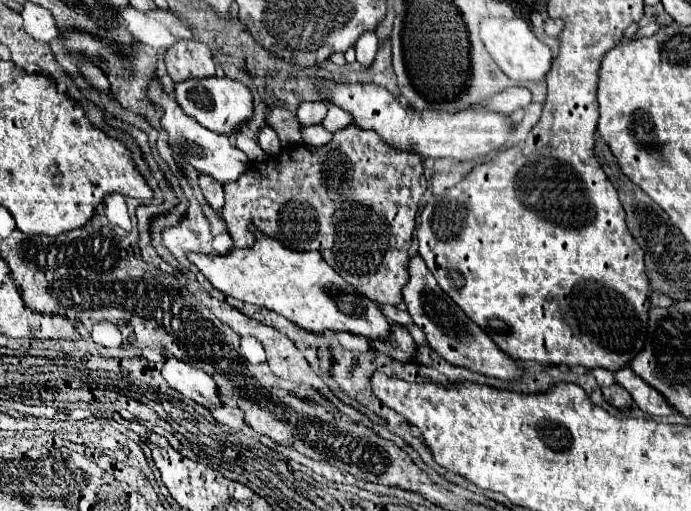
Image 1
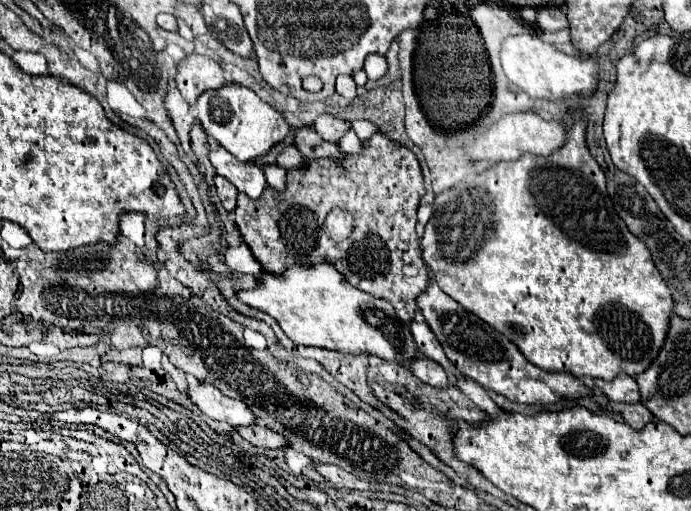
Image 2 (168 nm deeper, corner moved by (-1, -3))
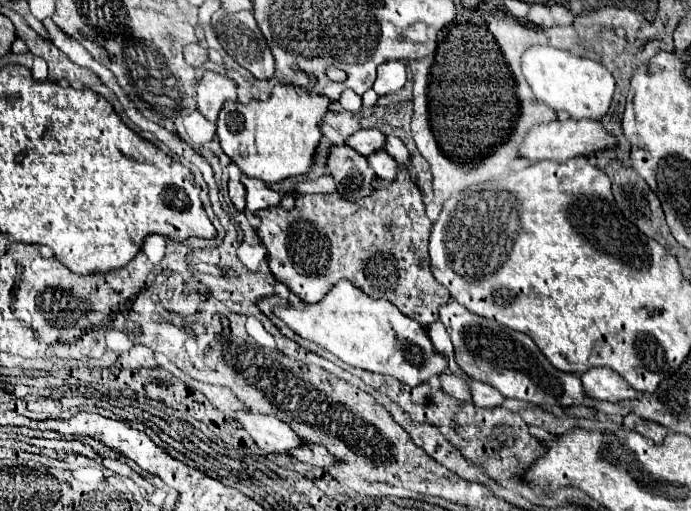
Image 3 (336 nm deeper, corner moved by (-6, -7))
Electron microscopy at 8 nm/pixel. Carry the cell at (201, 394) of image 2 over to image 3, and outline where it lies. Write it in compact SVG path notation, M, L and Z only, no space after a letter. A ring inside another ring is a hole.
M248 410L248 412L236 412L234 418L264 452L288 454L290 450L300 448L304 444L302 438L294 430L290 430L290 424L278 420L276 416L254 414Z

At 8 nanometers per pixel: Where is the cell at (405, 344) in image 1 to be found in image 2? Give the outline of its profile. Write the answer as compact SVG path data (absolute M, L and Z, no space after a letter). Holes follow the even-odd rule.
M417 356L417 360L413 360L411 364L411 372L427 382L427 384L433 384L433 386L447 386L447 376L445 376L445 370L441 368L441 364L429 360L427 356Z

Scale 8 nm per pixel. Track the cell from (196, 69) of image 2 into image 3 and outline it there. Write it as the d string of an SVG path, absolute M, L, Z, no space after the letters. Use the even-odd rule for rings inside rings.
M206 72L204 78L198 82L198 110L210 120L218 120L218 112L226 100L238 100L236 84L228 76L220 76L214 72Z

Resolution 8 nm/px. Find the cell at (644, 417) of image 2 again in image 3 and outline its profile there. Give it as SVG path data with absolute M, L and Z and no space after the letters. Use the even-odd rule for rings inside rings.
M642 418L636 422L636 428L634 428L634 430L640 432L642 436L646 436L646 438L658 442L658 444L660 444L660 442L666 438L666 434L668 434L668 428L662 428L660 424L650 422L650 420L642 420Z

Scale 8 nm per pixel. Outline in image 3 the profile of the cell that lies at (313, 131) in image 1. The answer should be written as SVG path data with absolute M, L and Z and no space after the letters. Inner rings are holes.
M382 150L368 156L368 162L370 162L372 170L376 172L376 176L382 178L382 180L394 180L394 176L398 174L398 162Z

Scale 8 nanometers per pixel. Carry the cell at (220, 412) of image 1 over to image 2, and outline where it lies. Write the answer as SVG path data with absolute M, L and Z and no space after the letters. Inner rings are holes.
M251 424L251 426L237 426L237 432L251 442L253 446L261 446L261 448L271 448L271 446L287 446L285 438L281 438L281 434L271 432L267 426L259 426L259 424Z

